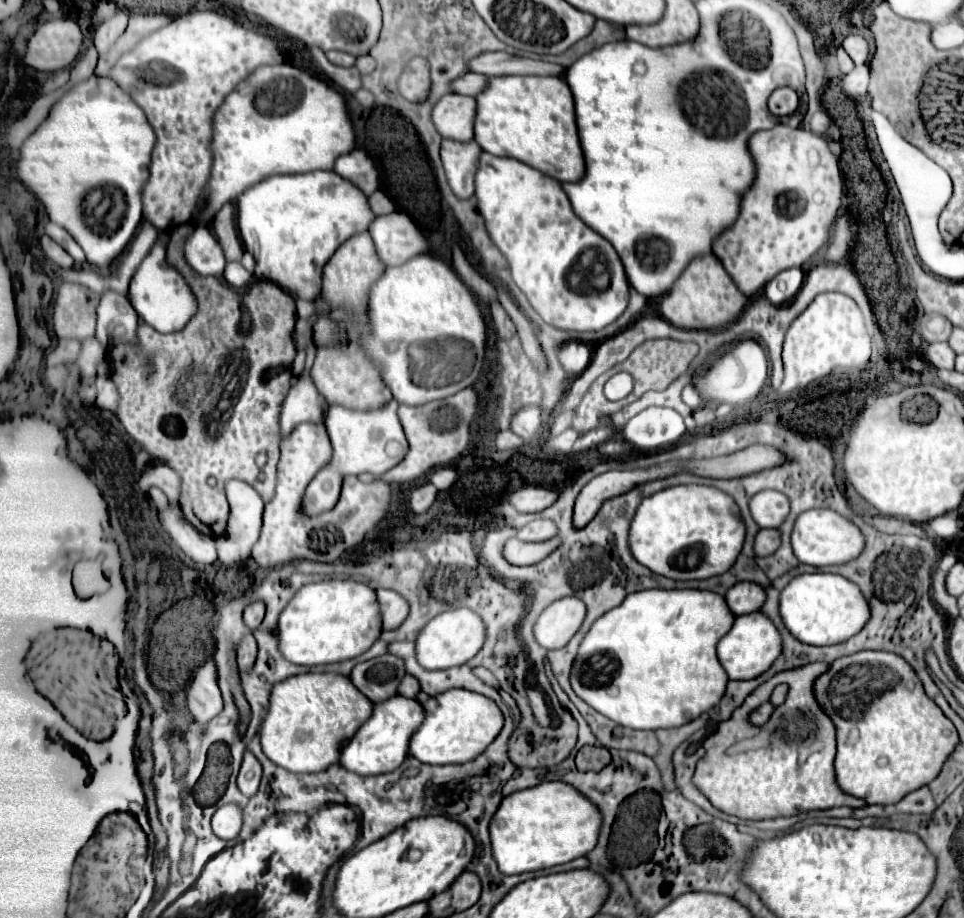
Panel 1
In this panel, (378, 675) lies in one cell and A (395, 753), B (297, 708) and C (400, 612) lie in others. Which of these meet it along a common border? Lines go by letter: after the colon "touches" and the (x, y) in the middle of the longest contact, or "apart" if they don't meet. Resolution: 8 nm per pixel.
A: touches (387, 699)
B: touches (360, 691)
C: apart

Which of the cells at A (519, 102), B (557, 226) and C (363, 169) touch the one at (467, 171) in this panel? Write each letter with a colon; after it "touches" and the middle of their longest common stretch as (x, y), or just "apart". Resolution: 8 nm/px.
A: touches (478, 143)
B: touches (475, 173)
C: apart

